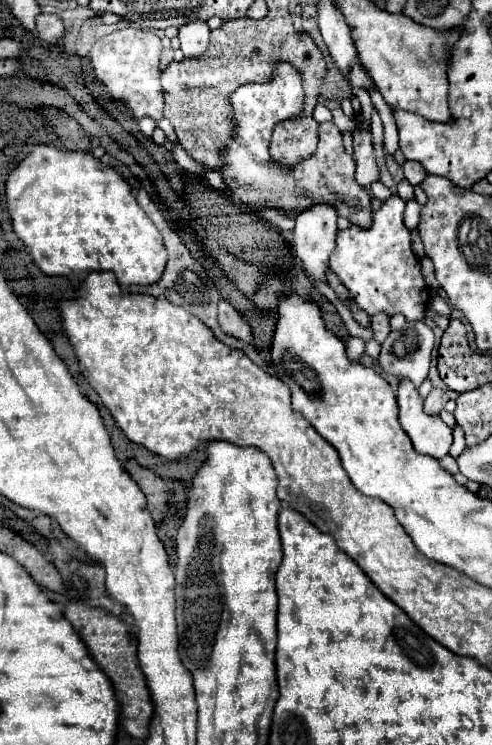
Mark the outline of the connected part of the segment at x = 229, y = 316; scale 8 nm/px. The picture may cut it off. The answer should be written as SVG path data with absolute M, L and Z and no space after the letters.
M222 299L218 303L218 319L220 319L220 327L226 335L232 335L244 343L252 341L252 333L250 333L248 323L240 317L240 313L226 299Z

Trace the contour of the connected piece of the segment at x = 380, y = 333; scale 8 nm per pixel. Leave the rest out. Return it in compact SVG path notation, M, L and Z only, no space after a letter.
M374 315L372 317L372 329L374 329L374 339L378 343L382 343L390 333L390 317L388 315Z

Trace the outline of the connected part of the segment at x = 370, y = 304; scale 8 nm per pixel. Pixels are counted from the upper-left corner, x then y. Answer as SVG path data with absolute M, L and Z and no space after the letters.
M392 195L388 201L384 201L380 211L374 213L374 223L370 229L364 231L360 227L348 227L344 231L338 231L336 233L336 249L332 251L332 257L330 257L330 269L340 277L340 281L346 285L346 289L352 293L354 301L368 315L374 315L378 311L384 311L388 315L402 313L408 321L420 321L420 319L424 319L424 311L426 311L430 295L428 295L424 277L420 273L418 257L414 255L412 245L410 245L410 231L404 227L404 221L402 221L404 207L406 207L406 203L398 195Z

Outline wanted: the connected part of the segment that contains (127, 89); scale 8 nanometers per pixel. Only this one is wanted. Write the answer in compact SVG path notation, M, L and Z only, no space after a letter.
M138 27L118 29L102 37L92 45L88 55L94 75L106 87L108 97L126 107L136 121L142 117L152 117L156 123L164 117L164 95L160 87L162 73L160 57L162 57L160 37L154 35L152 31Z

